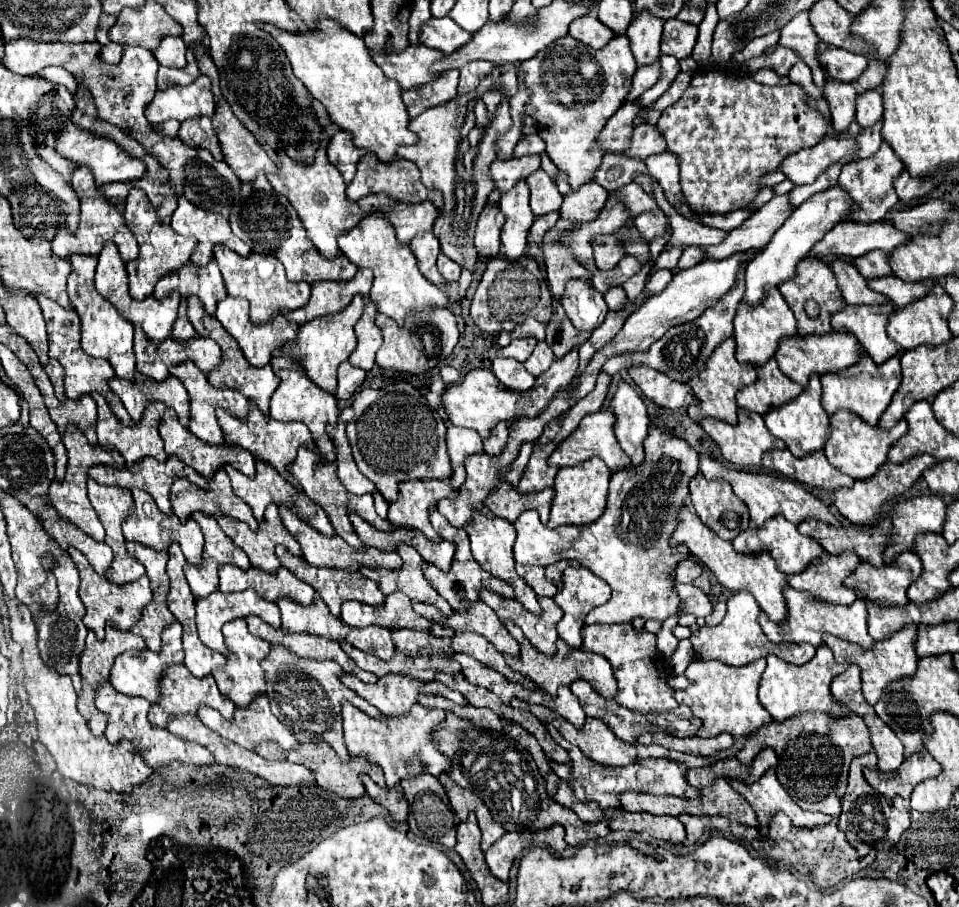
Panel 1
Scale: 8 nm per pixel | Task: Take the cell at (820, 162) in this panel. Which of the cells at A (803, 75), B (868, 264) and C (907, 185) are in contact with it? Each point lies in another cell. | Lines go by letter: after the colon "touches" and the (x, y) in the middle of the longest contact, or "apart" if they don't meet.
A: apart
B: apart
C: apart

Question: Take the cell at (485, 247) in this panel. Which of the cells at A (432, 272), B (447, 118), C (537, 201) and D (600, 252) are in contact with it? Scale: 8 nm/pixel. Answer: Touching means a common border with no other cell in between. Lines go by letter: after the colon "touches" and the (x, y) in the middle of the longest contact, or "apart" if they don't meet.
A: apart
B: touches (474, 233)
C: apart
D: apart

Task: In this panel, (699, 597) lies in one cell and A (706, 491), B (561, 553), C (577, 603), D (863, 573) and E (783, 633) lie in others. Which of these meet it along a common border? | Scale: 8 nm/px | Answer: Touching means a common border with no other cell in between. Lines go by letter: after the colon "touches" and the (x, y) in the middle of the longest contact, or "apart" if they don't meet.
A: apart
B: touches (679, 597)
C: apart
D: apart
E: apart

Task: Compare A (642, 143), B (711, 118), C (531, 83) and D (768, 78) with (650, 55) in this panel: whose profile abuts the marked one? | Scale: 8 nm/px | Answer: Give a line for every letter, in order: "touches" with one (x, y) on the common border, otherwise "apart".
A: apart
B: apart
C: touches (631, 50)
D: apart

